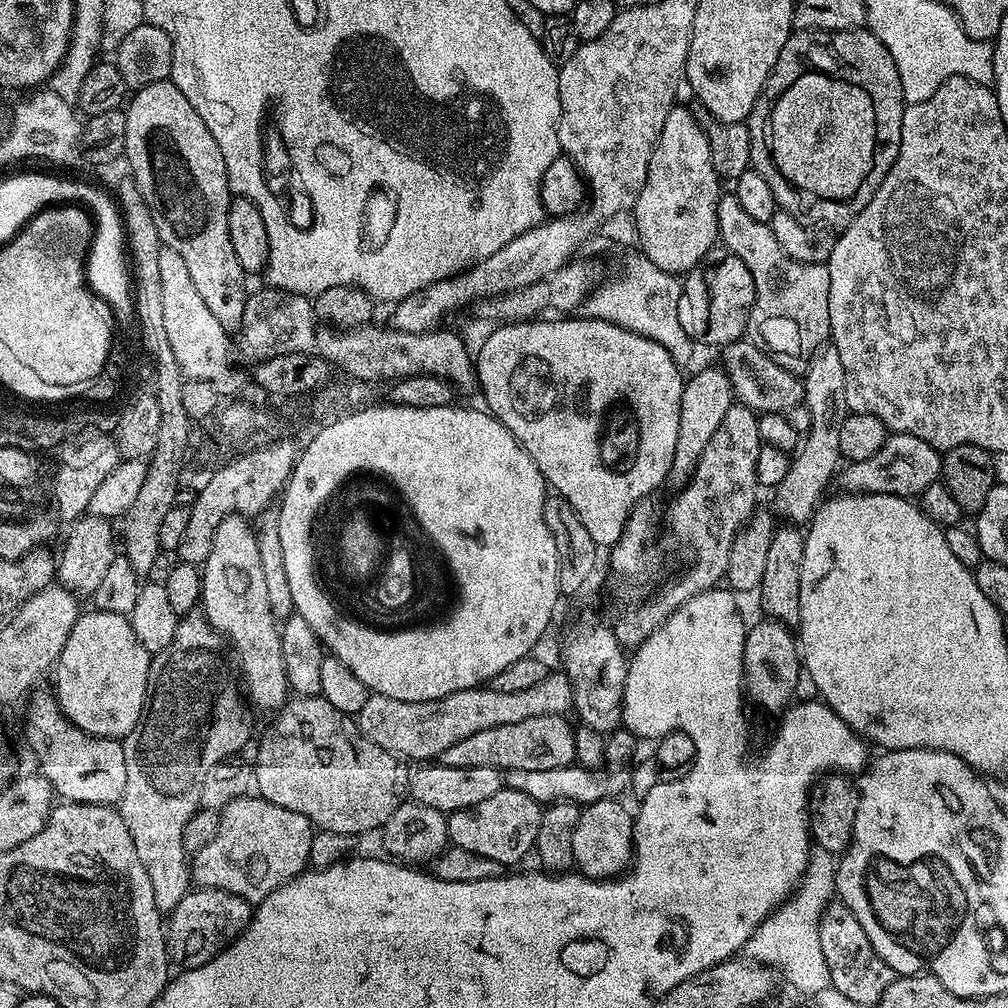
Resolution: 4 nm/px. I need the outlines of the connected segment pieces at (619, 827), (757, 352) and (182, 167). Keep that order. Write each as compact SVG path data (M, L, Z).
M619 799L599 800L587 805L581 811L578 818L578 826L574 826L574 865L579 875L590 876L593 880L607 880L619 877L628 871L632 862L632 825L634 823L633 813L627 812L620 805Z
M741 338L723 349L722 367L732 383L733 397L757 414L766 412L791 413L791 408L800 408L804 399L804 381L799 375L774 362L768 355L747 338Z
M171 79L154 82L145 88L137 88L131 99L127 101L124 156L126 157L126 161L128 160L129 170L132 171L129 172L130 178L136 183L137 190L142 194L146 206L150 210L150 218L154 218L154 226L158 228L158 238L161 245L174 250L180 255L182 262L186 265L186 271L190 273L190 278L193 280L194 286L202 298L202 302L206 302L210 314L214 314L214 318L218 318L218 326L222 326L225 332L229 334L235 333L242 322L242 310L246 310L246 302L248 301L250 292L249 289L244 289L246 273L242 270L242 266L238 266L238 258L234 255L234 245L230 242L230 225L226 222L228 207L233 197L233 193L228 186L226 162L222 158L222 150L218 150L218 142L214 142L214 134L210 134L210 130L206 130L206 122L202 122L202 118L198 118L198 110L194 110L194 106L190 106L190 102L186 102L186 94L182 94L182 90L178 90L178 86L173 84Z

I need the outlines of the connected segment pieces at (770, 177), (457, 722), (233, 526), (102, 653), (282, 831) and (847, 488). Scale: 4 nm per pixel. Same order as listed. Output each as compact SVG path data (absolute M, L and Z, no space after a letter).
M853 30L850 32L802 32L793 31L786 46L782 46L782 54L778 54L778 62L768 75L756 105L746 121L750 130L751 167L766 182L770 182L770 190L774 190L777 205L783 211L794 214L798 222L823 226L829 230L842 230L868 205L870 198L878 190L878 186L886 178L890 166L898 158L900 139L902 138L902 114L906 105L902 86L898 78L898 70L894 66L894 58L890 58L890 50L870 30Z
M552 670L542 682L538 682L538 686L530 686L530 690L518 690L515 694L499 693L489 686L467 688L446 698L426 702L402 702L398 698L372 694L369 695L366 706L362 706L358 723L363 736L370 742L382 746L382 750L392 752L408 762L432 762L449 746L462 742L462 738L470 738L470 734L478 734L478 730L490 730L490 726L510 726L510 722L526 722L526 718L564 716L567 708L569 711L572 707L572 683L568 680L568 675L562 670Z
M239 514L227 516L214 530L210 554L202 565L202 594L199 607L225 641L232 643L240 659L240 672L248 687L247 699L260 708L279 710L290 696L286 666L282 662L281 625L270 610L266 595L266 578L262 575L262 558L258 558L258 542L249 521Z
M85 611L74 622L66 646L56 659L54 695L64 717L91 736L120 740L131 734L148 703L148 671L152 656L138 642L127 616Z
M259 794L230 802L219 814L218 834L190 860L190 876L199 887L238 894L255 906L309 867L314 826L302 814L274 806Z
M894 432L874 454L874 458L862 458L845 463L838 472L838 484L845 493L859 494L873 492L874 494L890 494L905 498L918 498L931 484L941 479L940 461L942 453L939 448L930 446L930 442L922 442L922 438L914 438L914 434Z

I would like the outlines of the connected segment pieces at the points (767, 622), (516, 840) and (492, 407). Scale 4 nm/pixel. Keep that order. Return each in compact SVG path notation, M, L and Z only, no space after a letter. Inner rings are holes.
M760 618L744 633L744 690L749 701L768 712L780 714L793 703L792 695L802 680L802 657L798 640L789 625L771 618Z
M505 786L498 790L498 794L478 802L478 806L447 813L448 839L457 848L494 858L494 862L501 866L516 864L536 847L541 811L542 805L534 802L530 794Z
M536 318L531 322L517 322L514 324L501 323L484 341L480 344L480 353L475 353L474 356L474 367L476 370L476 383L480 394L484 394L484 400L487 411L491 415L495 416L497 420L502 422L502 426L506 426L506 430L510 430L510 434L514 434L514 438L518 443L523 446L526 450L526 454L530 454L530 458L534 458L534 462L538 466L538 470L544 475L547 487L551 489L555 495L566 498L566 502L570 502L570 506L574 506L574 510L578 514L578 518L582 518L582 526L586 526L587 532L590 534L590 538L594 538L597 549L608 550L611 549L612 545L618 542L618 538L622 538L622 530L626 526L626 522L630 518L630 514L635 510L636 505L642 500L647 500L653 494L652 491L659 486L663 480L669 479L668 471L670 466L674 462L674 442L678 442L678 410L680 409L680 403L682 402L682 390L684 389L684 382L686 379L685 373L683 372L681 365L676 364L672 361L672 355L666 351L658 342L654 342L650 338L646 338L642 334L637 332L631 332L626 330L622 326L614 326L610 322L602 322L601 320L589 320L587 318L552 318L556 320L544 320L548 318Z

